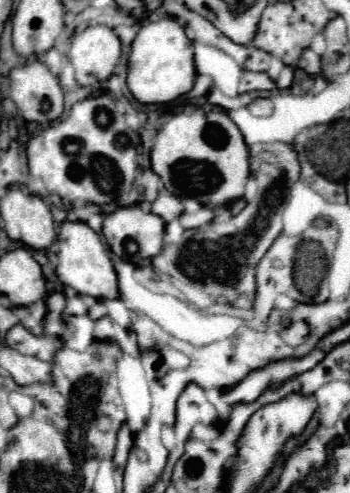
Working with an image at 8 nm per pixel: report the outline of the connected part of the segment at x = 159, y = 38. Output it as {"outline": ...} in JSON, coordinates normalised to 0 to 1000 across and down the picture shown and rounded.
{"outline":[[[454,39],[397,59],[369,112],[363,172],[397,209],[483,209],[546,185],[557,164],[551,95],[500,39]]]}

